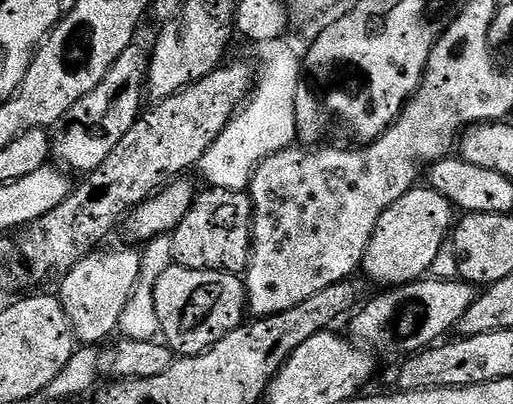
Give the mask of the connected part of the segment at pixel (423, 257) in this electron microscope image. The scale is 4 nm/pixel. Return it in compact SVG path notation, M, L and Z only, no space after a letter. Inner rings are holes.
M417 185L402 197L398 197L398 201L394 201L394 205L390 205L390 209L386 209L382 217L378 217L378 225L370 237L370 245L366 249L362 264L367 282L372 285L377 283L377 288L380 289L391 289L425 278L431 272L434 257L438 257L438 253L449 242L454 230L452 214L454 214L454 208L450 200L427 185Z

